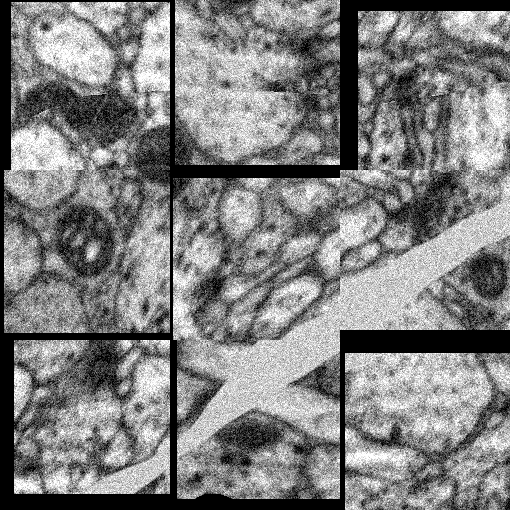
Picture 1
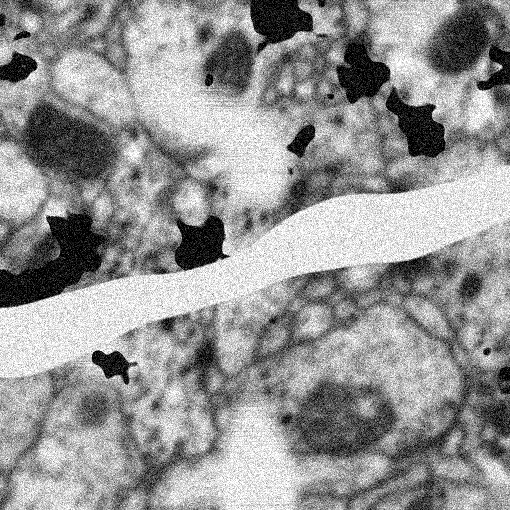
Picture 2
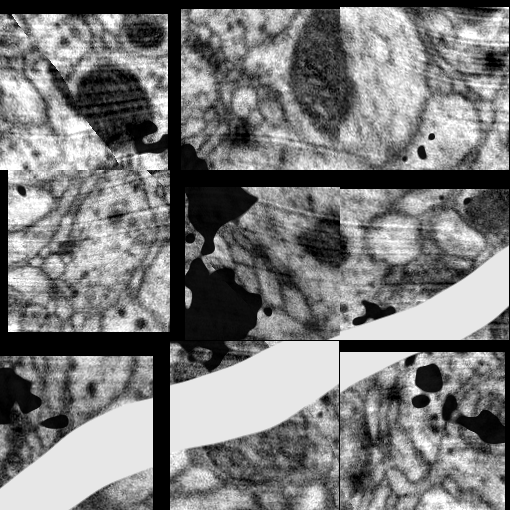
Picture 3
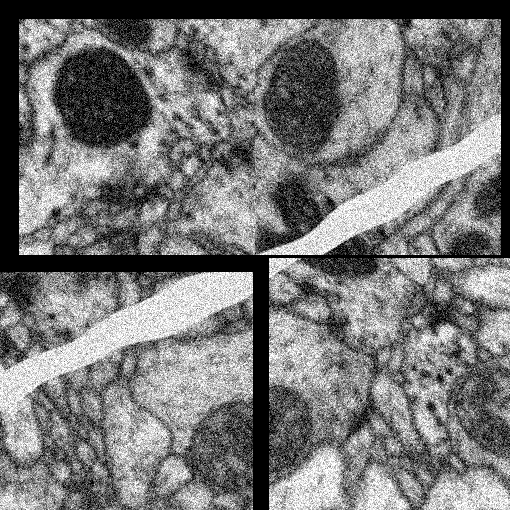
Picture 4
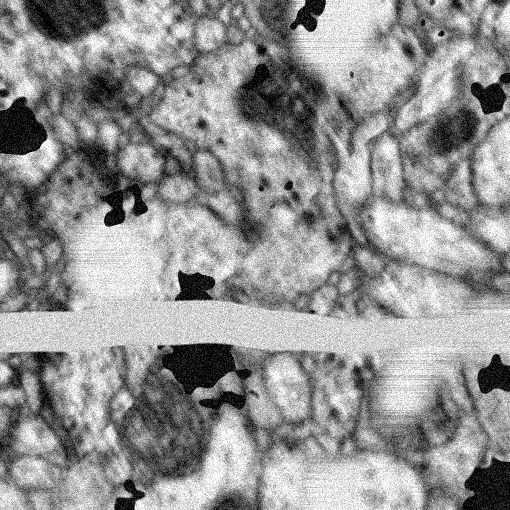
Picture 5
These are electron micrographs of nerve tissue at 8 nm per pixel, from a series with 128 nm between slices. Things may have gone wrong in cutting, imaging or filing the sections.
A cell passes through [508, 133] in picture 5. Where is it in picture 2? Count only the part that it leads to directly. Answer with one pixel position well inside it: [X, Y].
[6, 184]

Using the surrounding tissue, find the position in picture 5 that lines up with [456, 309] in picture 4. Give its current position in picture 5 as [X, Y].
[388, 264]

